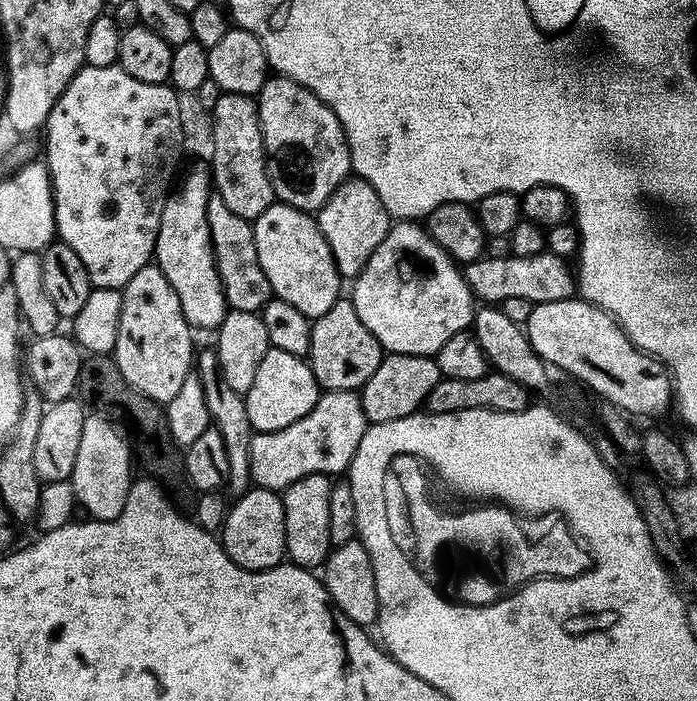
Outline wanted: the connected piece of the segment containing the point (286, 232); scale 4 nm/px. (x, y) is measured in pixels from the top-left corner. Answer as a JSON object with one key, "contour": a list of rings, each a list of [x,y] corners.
{"contour":[[[273,202],[252,224],[258,263],[270,282],[275,299],[290,302],[309,320],[317,320],[338,299],[341,299],[342,277],[330,254],[330,246],[320,232],[320,225],[309,213],[289,204]]]}

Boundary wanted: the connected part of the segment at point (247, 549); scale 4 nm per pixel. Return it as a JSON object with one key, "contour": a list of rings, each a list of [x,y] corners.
{"contour":[[[252,486],[235,503],[227,509],[222,529],[222,543],[228,556],[251,572],[276,568],[286,556],[286,522],[281,493],[271,488]]]}

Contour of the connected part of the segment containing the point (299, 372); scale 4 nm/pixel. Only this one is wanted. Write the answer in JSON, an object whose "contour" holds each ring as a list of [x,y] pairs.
{"contour":[[[269,347],[262,362],[258,362],[253,385],[250,386],[248,392],[243,393],[243,398],[246,414],[250,418],[253,429],[256,432],[277,432],[278,430],[286,430],[286,426],[294,426],[294,422],[298,422],[298,418],[305,416],[316,405],[316,401],[320,399],[321,395],[320,383],[314,378],[312,365],[305,357],[286,354],[284,350]]]}

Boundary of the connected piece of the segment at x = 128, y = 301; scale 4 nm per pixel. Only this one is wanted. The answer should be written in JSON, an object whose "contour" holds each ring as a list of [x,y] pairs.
{"contour":[[[149,262],[138,270],[122,290],[121,312],[117,322],[114,359],[122,378],[135,392],[167,406],[170,398],[182,390],[182,382],[194,368],[193,329],[182,314],[174,286],[166,282],[166,274]]]}

